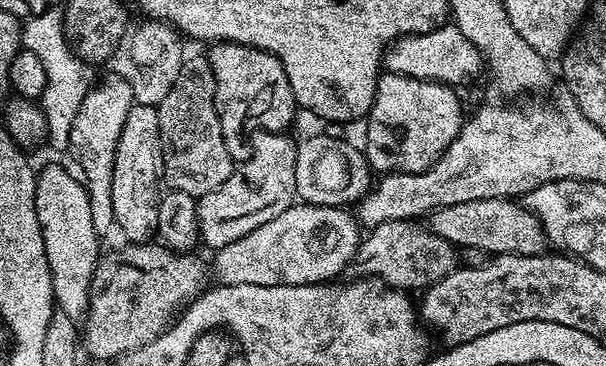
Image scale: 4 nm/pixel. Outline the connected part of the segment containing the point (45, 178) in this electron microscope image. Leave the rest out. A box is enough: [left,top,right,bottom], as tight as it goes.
[35,166,99,323]

